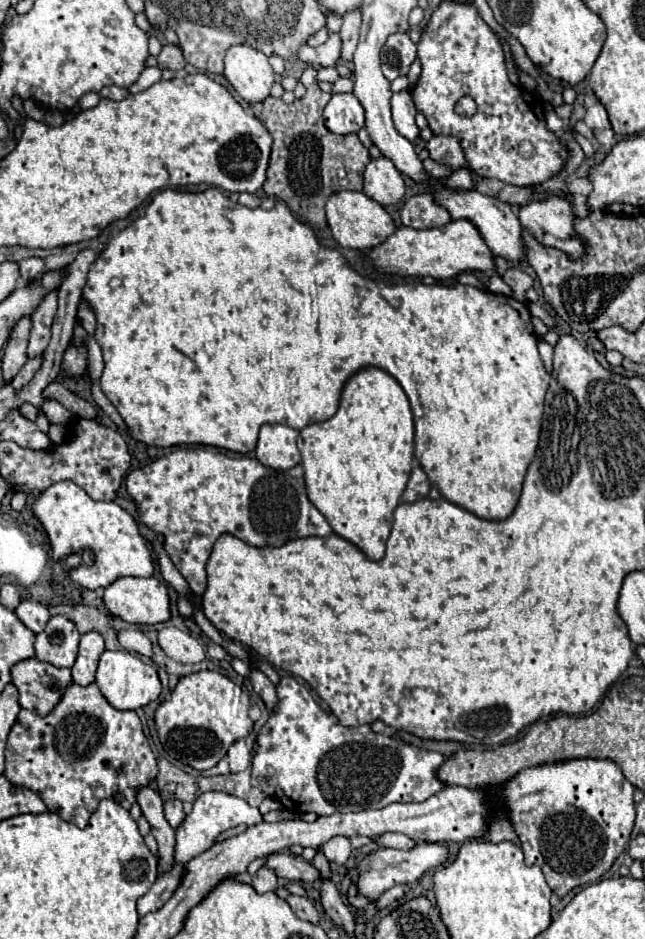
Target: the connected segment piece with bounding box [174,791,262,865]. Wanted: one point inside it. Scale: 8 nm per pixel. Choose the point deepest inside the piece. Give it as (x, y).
(215, 817)

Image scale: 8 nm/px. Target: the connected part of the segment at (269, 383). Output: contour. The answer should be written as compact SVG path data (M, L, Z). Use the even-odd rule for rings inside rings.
M210 187L202 193L180 193L174 189L160 191L148 205L146 215L114 235L108 241L106 249L90 265L82 297L88 299L96 313L96 341L102 347L104 355L104 373L100 379L102 391L118 409L120 417L130 429L130 437L144 445L212 445L248 455L256 449L258 429L264 423L282 423L300 431L306 425L326 421L338 411L346 381L364 367L378 367L390 373L406 391L414 413L416 461L428 475L430 483L448 501L490 521L506 519L518 503L526 469L538 447L544 395L550 381L550 373L544 369L544 363L538 355L532 315L526 303L460 283L456 283L456 287L442 287L424 283L388 283L384 279L364 277L354 271L336 249L322 247L316 241L312 227L298 221L284 203L276 203L270 211L264 211L260 207L248 209L240 203L230 201L216 187ZM112 279L120 281L116 289L112 287Z

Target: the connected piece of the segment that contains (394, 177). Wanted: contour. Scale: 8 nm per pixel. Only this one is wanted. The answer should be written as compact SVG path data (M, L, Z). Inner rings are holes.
M388 157L372 159L364 169L364 193L380 205L398 203L404 193L404 179Z

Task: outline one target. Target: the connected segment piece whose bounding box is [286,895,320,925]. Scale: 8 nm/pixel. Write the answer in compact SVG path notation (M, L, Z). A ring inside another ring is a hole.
M288 895L288 905L292 907L292 911L296 913L298 919L302 921L308 921L308 923L318 923L320 921L320 913L318 909L314 907L314 903L308 899L308 897L298 897L298 895Z

